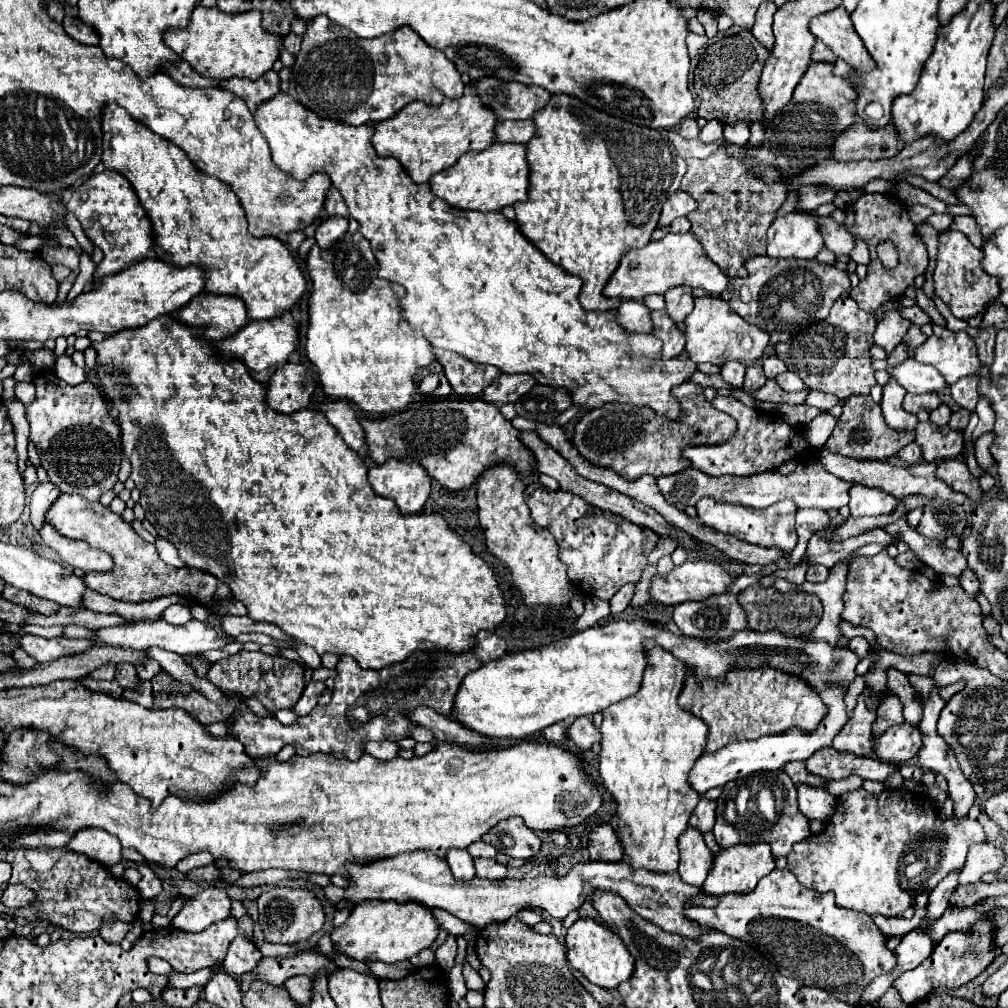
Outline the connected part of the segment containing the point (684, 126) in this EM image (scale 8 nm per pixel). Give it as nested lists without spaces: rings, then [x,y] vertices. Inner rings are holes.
[[[688,116],[688,118],[684,118],[684,120],[680,122],[678,134],[682,134],[684,138],[696,138],[698,132],[700,132],[700,128],[698,128],[698,124],[696,124],[696,120],[694,120],[692,116]]]

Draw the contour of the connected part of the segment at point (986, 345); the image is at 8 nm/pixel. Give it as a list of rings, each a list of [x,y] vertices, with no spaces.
[[[986,328],[986,330],[978,332],[976,346],[978,346],[978,356],[982,362],[982,368],[990,368],[990,364],[994,362],[994,338],[996,338],[994,328]]]

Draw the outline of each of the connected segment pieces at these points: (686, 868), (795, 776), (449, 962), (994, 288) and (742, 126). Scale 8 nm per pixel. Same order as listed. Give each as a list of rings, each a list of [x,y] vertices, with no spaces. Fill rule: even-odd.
[[[688,828],[678,840],[678,848],[680,848],[678,874],[682,876],[684,882],[692,886],[702,886],[714,864],[714,854],[704,844],[702,834],[696,832],[694,828]]]
[[[794,762],[794,764],[786,764],[784,772],[792,778],[794,784],[808,784],[808,786],[822,786],[822,778],[810,774],[804,766],[804,762]]]
[[[448,934],[446,942],[436,950],[436,960],[438,960],[438,966],[440,966],[442,970],[450,970],[450,968],[454,966],[456,950],[458,950],[456,936],[454,936],[454,934]]]
[[[948,230],[940,232],[940,244],[938,244],[938,260],[936,260],[936,270],[934,270],[934,288],[936,296],[950,308],[950,312],[956,318],[968,320],[986,310],[988,304],[998,300],[1000,296],[1000,286],[998,280],[988,276],[982,266],[982,250],[970,244],[966,236],[958,230]]]
[[[740,121],[733,125],[724,125],[724,138],[730,143],[744,146],[750,137],[750,126],[746,121]]]

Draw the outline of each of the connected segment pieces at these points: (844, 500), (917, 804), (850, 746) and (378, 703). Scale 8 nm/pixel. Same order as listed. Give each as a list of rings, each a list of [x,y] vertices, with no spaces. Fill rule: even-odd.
[[[808,458],[802,460],[798,464],[798,468],[788,474],[782,476],[780,472],[772,470],[772,472],[762,472],[762,474],[754,474],[754,476],[746,476],[746,478],[738,478],[738,476],[708,476],[696,468],[686,468],[674,476],[658,476],[656,484],[660,488],[660,494],[666,498],[668,504],[676,506],[678,510],[684,510],[686,506],[696,506],[698,500],[706,498],[714,498],[718,502],[728,502],[728,504],[742,504],[742,506],[750,506],[750,508],[766,508],[774,502],[786,500],[790,498],[796,508],[820,508],[820,510],[840,510],[842,506],[848,504],[848,490],[854,482],[846,482],[840,480],[836,476],[832,476],[830,472],[826,472],[822,468],[822,464],[818,464],[818,460]]]
[[[864,788],[854,792],[846,792],[838,796],[838,804],[834,816],[826,822],[826,830],[816,836],[808,836],[806,840],[794,844],[792,854],[788,856],[788,870],[794,872],[798,882],[816,892],[834,892],[836,904],[842,908],[866,912],[866,914],[882,914],[882,916],[902,916],[902,912],[912,904],[914,896],[920,892],[930,892],[948,872],[960,870],[964,866],[966,852],[970,844],[984,842],[984,830],[976,820],[964,818],[964,822],[954,824],[950,820],[940,820],[940,816],[926,816],[926,804],[922,804],[920,794],[910,790],[884,790],[880,794],[868,794]],[[938,846],[938,864],[930,872],[928,870],[928,852]],[[910,864],[920,864],[922,872],[916,876],[908,876]]]
[[[864,694],[858,698],[852,718],[846,722],[842,732],[832,742],[832,748],[838,752],[850,752],[856,756],[870,756],[874,754],[872,744],[872,724],[876,718],[876,710],[868,710],[864,704]]]
[[[478,632],[474,640],[476,646],[468,652],[412,652],[404,662],[382,670],[364,670],[354,658],[342,656],[336,666],[338,674],[334,678],[330,704],[316,706],[292,726],[282,726],[274,716],[258,718],[248,704],[240,700],[232,712],[232,732],[246,744],[246,752],[250,752],[252,758],[274,756],[284,744],[292,744],[300,756],[320,750],[340,758],[358,760],[364,754],[364,744],[368,740],[398,742],[408,738],[410,730],[416,728],[416,724],[410,722],[408,712],[418,706],[434,708],[446,718],[454,714],[454,698],[462,678],[486,662],[506,656],[506,642],[496,632]]]

